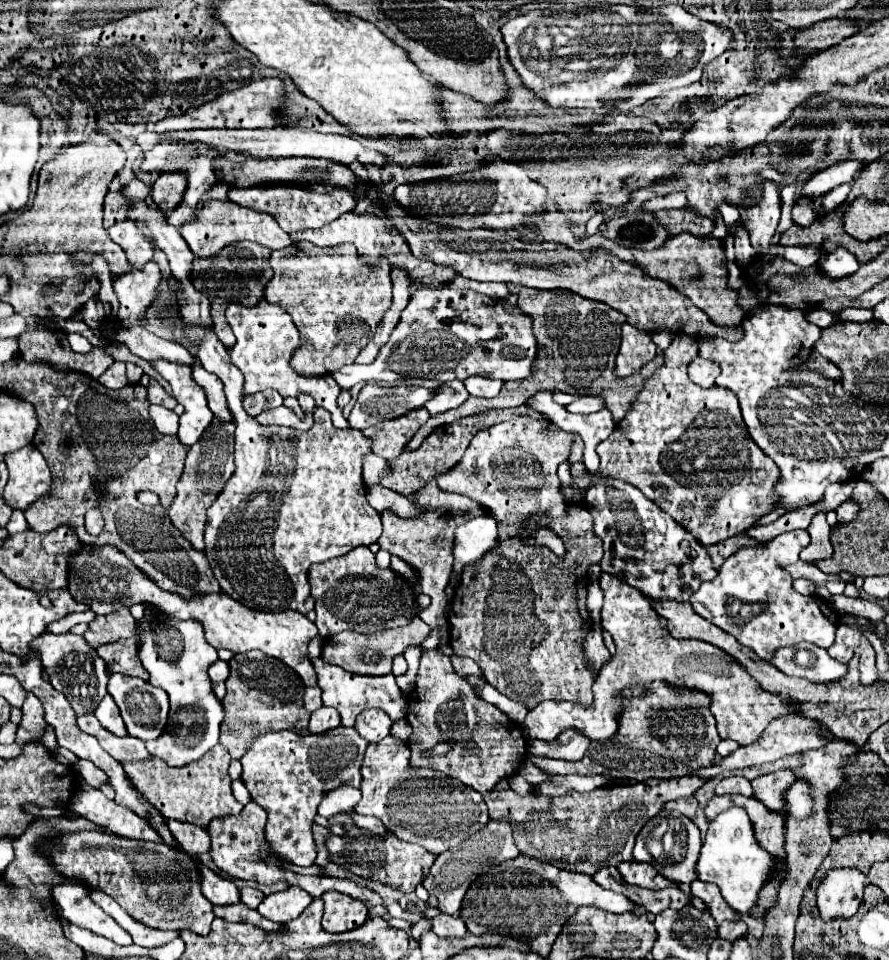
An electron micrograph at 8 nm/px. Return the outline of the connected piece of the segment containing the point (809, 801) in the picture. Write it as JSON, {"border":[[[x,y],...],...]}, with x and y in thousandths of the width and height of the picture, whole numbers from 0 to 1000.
{"border":[[[897,810],[883,823],[883,840],[876,846],[881,852],[892,850],[894,854],[910,852],[915,848],[915,819],[908,813]]]}

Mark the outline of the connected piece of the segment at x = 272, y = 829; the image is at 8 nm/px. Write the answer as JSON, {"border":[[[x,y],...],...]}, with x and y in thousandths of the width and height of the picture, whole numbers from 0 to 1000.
{"border":[[[316,760],[305,765],[300,763],[294,767],[287,767],[276,788],[271,790],[271,796],[273,796],[271,813],[282,825],[282,831],[289,838],[294,838],[303,848],[298,871],[305,879],[305,885],[332,902],[350,902],[357,894],[350,863],[352,863],[352,852],[357,848],[357,840],[361,831],[366,829],[366,823],[352,817],[345,819],[343,813],[339,813],[336,802],[330,800],[332,796],[327,794],[325,788],[330,788],[330,781],[334,781],[336,767],[339,765],[327,760]]]}

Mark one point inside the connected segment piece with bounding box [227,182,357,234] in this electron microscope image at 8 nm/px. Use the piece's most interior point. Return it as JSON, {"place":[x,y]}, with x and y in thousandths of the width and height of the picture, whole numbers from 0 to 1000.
{"place":[332,217]}

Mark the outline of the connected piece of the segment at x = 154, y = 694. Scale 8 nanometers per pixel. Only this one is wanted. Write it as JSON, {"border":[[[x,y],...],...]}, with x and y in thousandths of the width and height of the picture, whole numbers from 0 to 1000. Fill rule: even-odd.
{"border":[[[125,702],[120,721],[127,725],[129,733],[134,735],[145,767],[152,767],[156,771],[170,771],[183,763],[183,756],[188,752],[188,742],[190,742],[190,729],[188,729],[188,723],[183,717],[177,717],[159,706]]]}

